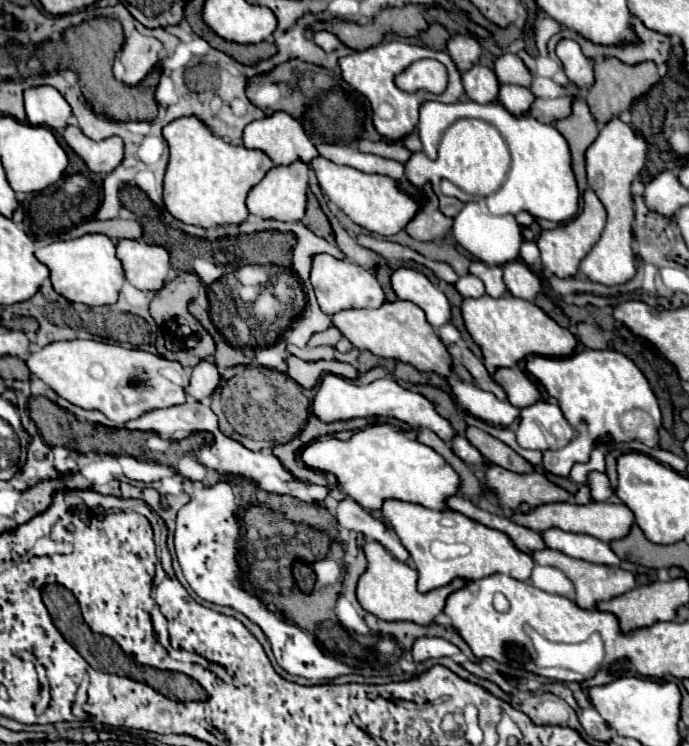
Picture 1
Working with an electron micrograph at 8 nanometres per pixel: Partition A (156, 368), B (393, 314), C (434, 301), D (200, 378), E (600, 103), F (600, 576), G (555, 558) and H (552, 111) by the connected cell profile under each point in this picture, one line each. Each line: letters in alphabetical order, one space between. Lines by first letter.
A
B
C
D
E
F G
H

